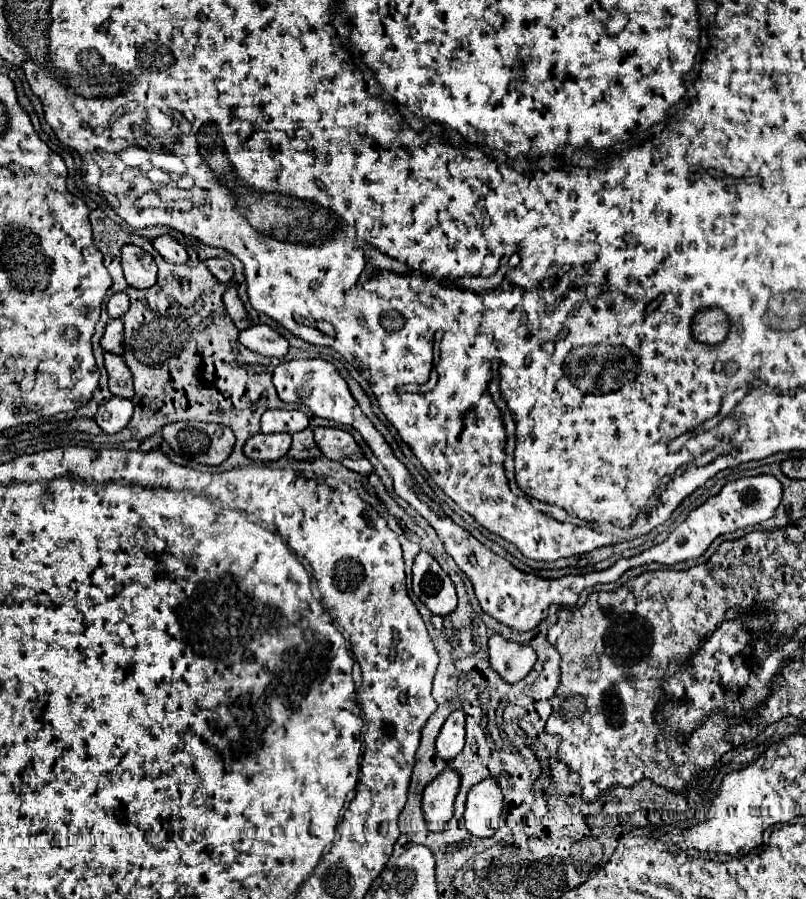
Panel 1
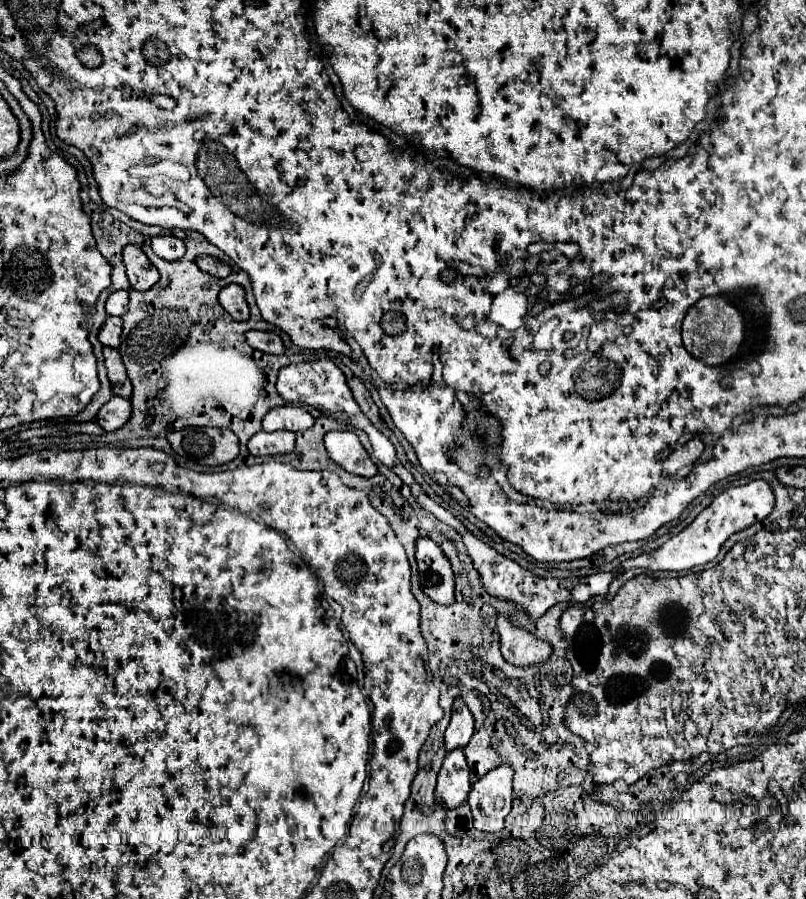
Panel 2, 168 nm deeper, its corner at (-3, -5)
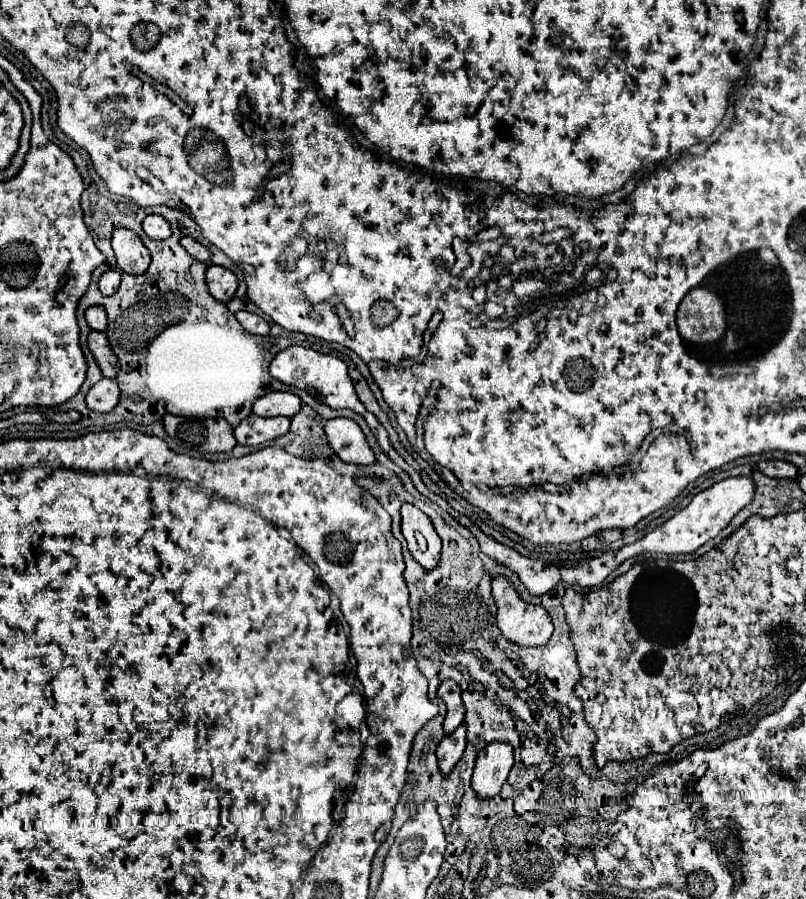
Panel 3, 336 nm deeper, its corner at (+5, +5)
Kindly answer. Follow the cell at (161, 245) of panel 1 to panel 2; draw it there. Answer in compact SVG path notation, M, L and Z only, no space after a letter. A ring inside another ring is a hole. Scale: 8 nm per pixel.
M154 236L152 238L152 250L166 260L182 258L184 254L184 242L176 236Z

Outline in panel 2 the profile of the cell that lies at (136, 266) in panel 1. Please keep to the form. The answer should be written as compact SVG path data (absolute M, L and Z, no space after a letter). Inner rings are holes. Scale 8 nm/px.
M128 244L124 248L124 266L126 266L130 286L134 290L144 292L144 290L150 290L158 282L158 270L142 252L142 248L136 244Z

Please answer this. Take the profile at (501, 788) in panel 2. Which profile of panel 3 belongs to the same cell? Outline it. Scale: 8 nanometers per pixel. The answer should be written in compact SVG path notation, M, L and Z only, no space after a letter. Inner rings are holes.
M492 742L484 750L480 750L472 774L472 790L476 798L480 800L496 798L500 794L502 784L508 778L512 764L514 758L510 744Z

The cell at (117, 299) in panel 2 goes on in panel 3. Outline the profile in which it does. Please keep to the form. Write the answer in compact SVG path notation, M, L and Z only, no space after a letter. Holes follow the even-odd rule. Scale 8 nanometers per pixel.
M108 270L106 274L102 274L102 278L98 282L100 292L104 296L112 296L118 290L118 284L120 284L120 272L118 270Z

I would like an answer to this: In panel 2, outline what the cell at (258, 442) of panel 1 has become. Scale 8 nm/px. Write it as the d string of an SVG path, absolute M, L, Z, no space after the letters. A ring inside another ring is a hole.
M282 430L282 432L256 432L248 440L248 450L252 456L276 456L276 454L288 454L294 450L296 434Z

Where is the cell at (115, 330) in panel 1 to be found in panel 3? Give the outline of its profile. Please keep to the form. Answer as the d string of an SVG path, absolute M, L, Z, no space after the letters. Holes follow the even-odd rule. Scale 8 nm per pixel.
M92 306L86 310L86 322L92 330L104 332L106 330L106 310L102 306Z

